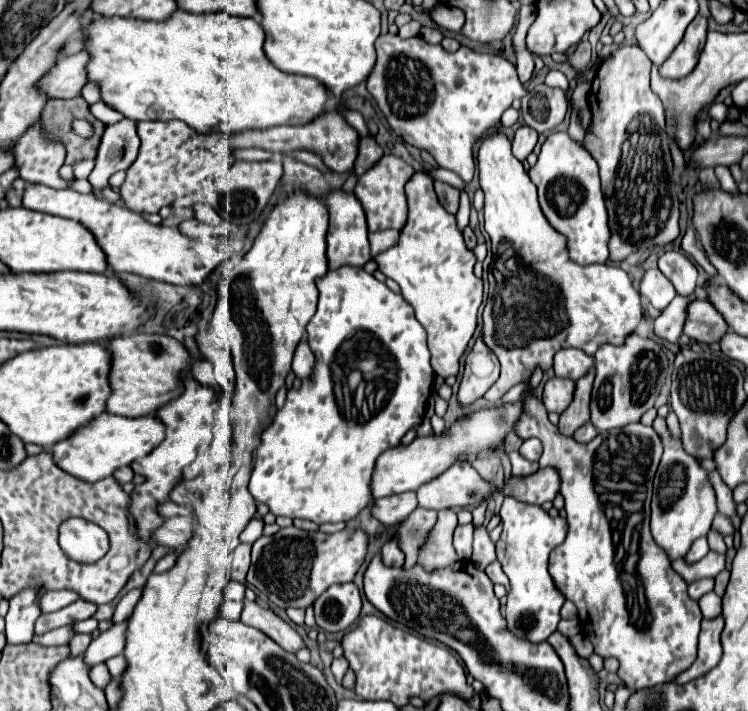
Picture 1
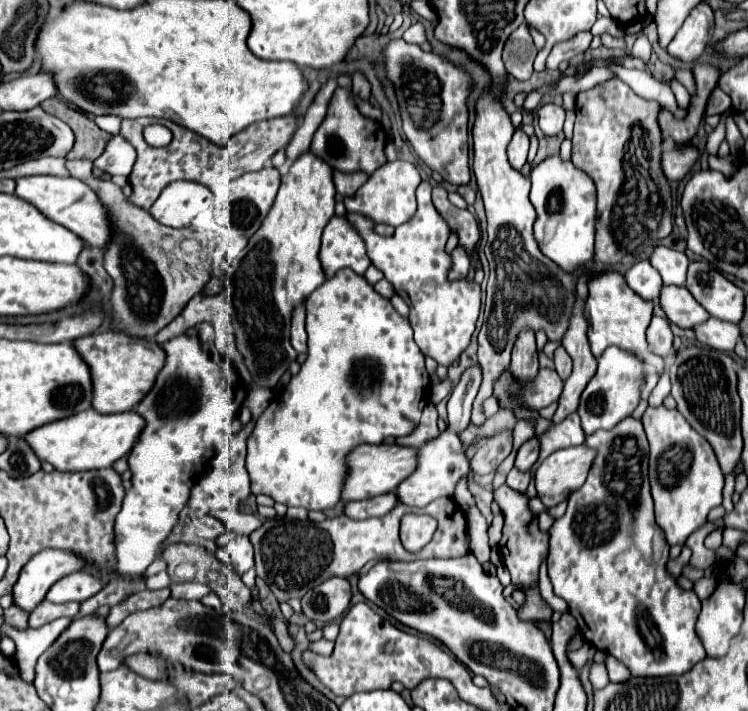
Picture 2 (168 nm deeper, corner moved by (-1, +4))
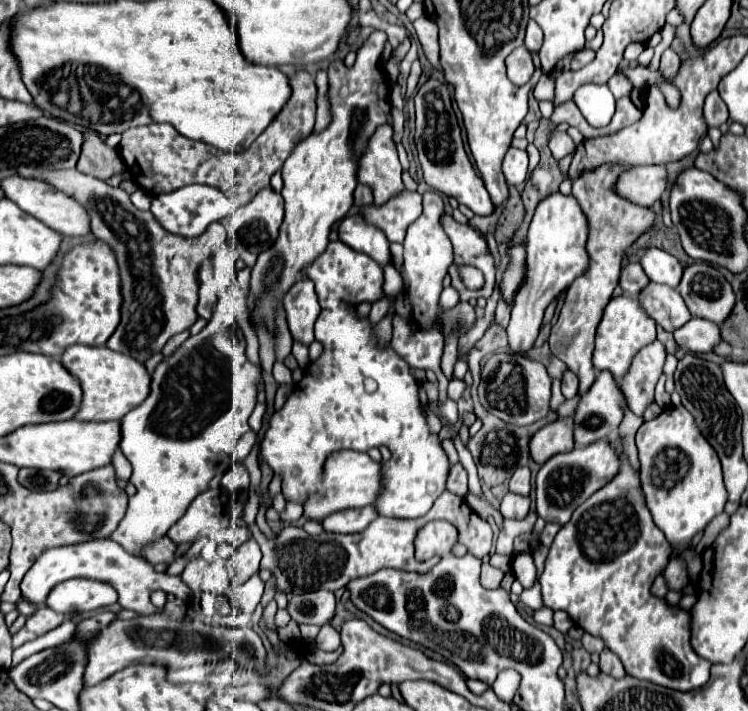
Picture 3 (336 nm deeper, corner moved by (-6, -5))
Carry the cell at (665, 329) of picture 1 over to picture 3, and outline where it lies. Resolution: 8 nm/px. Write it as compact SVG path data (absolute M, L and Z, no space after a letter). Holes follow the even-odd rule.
M655 341L637 353L629 367L629 373L625 373L621 381L617 381L627 407L635 415L643 415L645 407L653 403L653 391L657 379L663 373L663 363L665 347L659 341Z

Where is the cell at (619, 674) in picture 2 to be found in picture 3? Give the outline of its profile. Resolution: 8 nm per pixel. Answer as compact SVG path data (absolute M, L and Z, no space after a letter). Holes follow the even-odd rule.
M605 647L605 649L603 649L603 653L601 653L599 667L601 667L601 671L603 671L603 673L613 675L613 677L623 677L623 675L625 675L625 669L623 669L623 665L621 665L619 657L617 657L617 655L613 655L613 653L611 653L611 649L607 649L607 647Z

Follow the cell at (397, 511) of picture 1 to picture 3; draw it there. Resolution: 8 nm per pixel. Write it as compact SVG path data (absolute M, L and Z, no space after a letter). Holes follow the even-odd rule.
M369 505L369 507L361 507L361 509L345 509L345 511L331 513L329 517L321 519L321 525L327 533L359 533L375 517L377 517L377 513Z

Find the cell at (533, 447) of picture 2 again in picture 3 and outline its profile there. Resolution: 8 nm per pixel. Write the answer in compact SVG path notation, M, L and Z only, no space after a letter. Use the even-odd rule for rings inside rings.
M521 467L521 469L517 469L517 471L513 473L511 481L509 481L509 491L517 493L517 495L529 495L529 491L531 491L531 483L529 483L529 479L531 479L531 471L529 471L529 467Z

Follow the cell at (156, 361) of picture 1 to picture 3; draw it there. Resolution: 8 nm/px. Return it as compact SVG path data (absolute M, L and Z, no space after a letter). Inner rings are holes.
M71 345L65 349L61 357L61 365L77 377L83 399L81 409L77 413L77 421L113 421L121 419L129 413L129 409L141 405L145 401L145 393L149 393L149 373L145 371L145 365L139 361L133 361L129 355L121 355L111 351L109 347L89 347L89 345Z

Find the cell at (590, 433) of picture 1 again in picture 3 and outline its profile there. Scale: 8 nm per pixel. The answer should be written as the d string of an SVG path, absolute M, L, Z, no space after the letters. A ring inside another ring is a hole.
M563 417L563 419L557 419L557 421L541 427L529 441L531 457L539 465L557 453L565 453L571 449L573 449L573 421L571 421L571 417Z

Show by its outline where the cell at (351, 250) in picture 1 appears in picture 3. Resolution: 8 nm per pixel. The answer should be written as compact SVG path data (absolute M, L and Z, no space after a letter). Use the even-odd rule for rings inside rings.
M341 241L329 243L327 249L313 263L309 263L309 267L305 267L305 277L315 283L319 305L323 309L331 309L331 305L337 301L345 301L347 305L355 307L359 303L375 303L385 297L381 265L377 265L371 257L355 253Z

